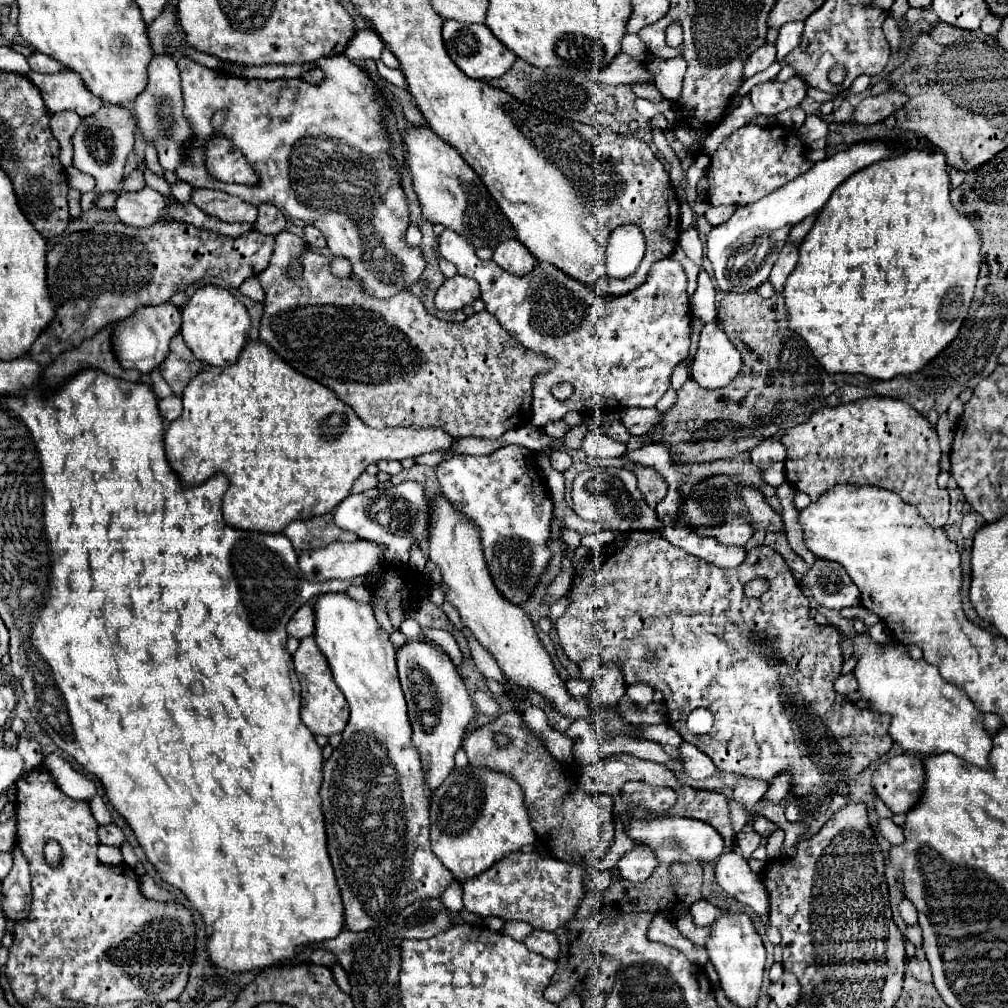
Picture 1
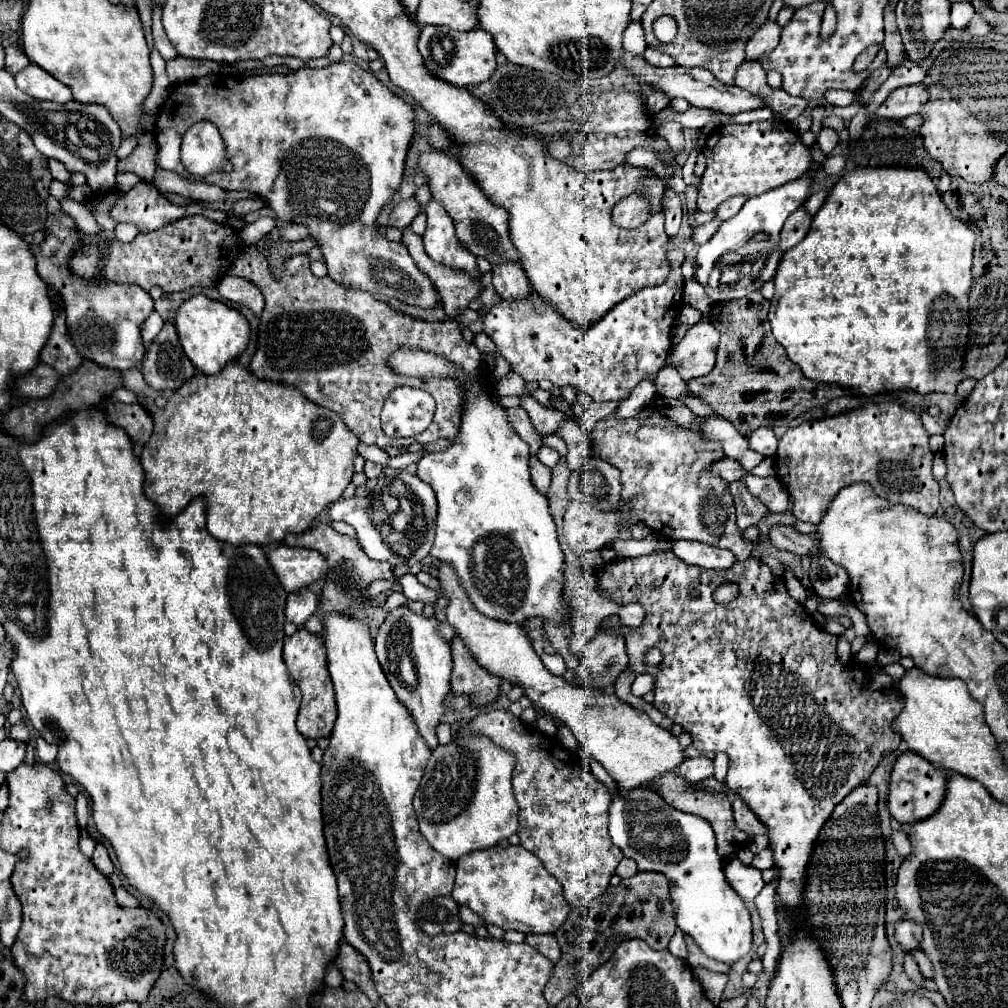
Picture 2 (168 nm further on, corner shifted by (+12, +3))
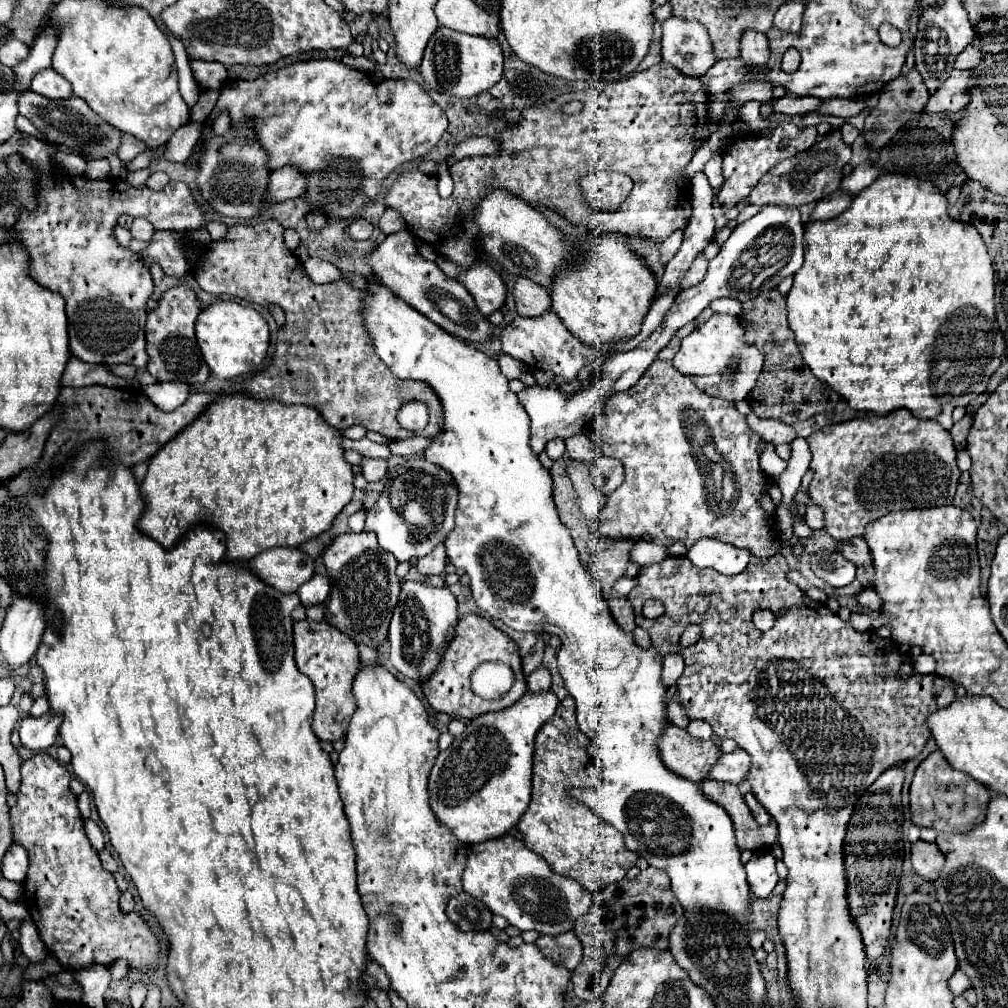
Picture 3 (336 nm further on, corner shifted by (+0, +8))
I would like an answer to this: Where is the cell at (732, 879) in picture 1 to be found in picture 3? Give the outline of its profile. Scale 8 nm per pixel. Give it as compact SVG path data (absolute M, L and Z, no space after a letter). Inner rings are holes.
M754 853L752 859L746 863L746 873L750 877L750 891L756 897L768 897L776 883L778 883L778 873L776 873L776 861L770 853Z

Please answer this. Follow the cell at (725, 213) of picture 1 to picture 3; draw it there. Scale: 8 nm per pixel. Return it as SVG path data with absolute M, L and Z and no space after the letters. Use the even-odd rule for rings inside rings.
M830 131L824 135L822 141L812 145L808 151L802 151L796 157L790 157L788 161L780 161L780 165L774 165L754 187L750 193L752 205L788 205L788 207L800 207L806 203L820 201L834 193L840 187L842 181L842 169L852 157L852 147L842 141L840 131Z

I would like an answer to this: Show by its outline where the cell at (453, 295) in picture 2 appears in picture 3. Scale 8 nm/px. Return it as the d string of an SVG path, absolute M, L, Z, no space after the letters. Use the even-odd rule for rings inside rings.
M438 257L436 263L448 277L462 281L462 285L476 299L476 305L482 311L482 315L488 317L504 305L506 285L504 285L502 277L498 273L494 273L486 263L478 263L468 271L456 269L456 265L452 261L446 261L444 257Z

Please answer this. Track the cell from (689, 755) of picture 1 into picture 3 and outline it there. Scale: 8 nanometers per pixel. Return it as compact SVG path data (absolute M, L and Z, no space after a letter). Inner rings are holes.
M736 749L734 753L726 753L718 759L718 763L712 769L712 779L732 783L732 785L742 785L748 779L748 769L750 769L750 757L742 749Z

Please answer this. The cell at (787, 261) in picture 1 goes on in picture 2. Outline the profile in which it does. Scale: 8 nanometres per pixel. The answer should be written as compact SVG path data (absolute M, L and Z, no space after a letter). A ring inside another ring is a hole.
M804 206L800 210L796 210L784 224L784 230L780 232L780 250L786 252L790 248L794 248L808 232L810 228L810 216L804 212Z

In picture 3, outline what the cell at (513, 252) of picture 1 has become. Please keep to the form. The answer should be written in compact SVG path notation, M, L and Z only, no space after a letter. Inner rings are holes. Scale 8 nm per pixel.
M520 277L516 281L514 297L516 297L516 311L522 317L540 317L552 305L548 291L526 277Z

